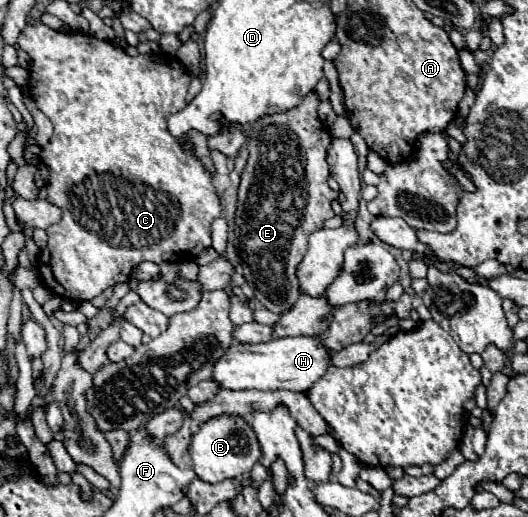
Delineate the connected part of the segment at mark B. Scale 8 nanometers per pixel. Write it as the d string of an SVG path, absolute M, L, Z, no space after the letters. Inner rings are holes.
M220 416L204 422L200 430L192 436L190 456L196 476L204 482L216 484L228 478L240 478L242 474L250 472L252 466L260 460L260 444L256 442L254 430L242 418Z

